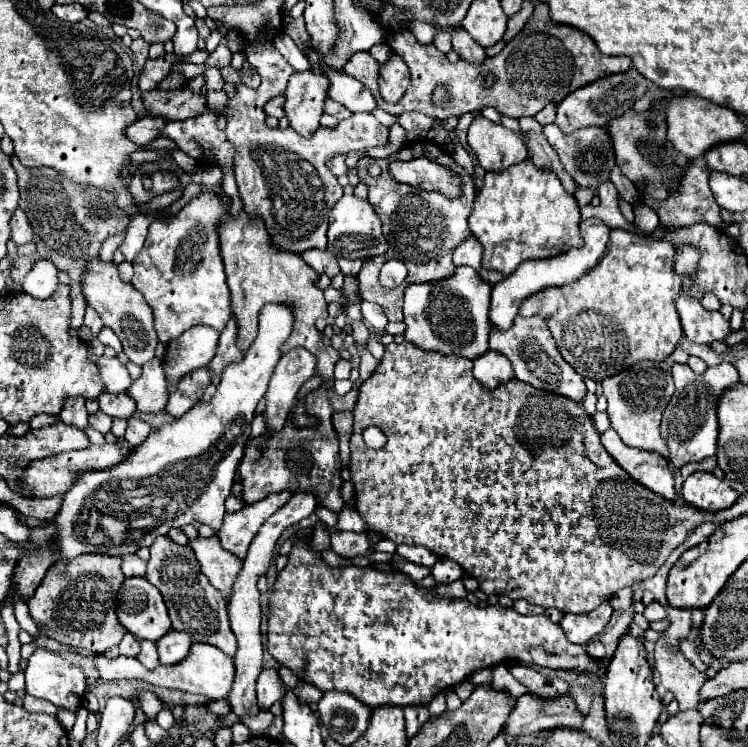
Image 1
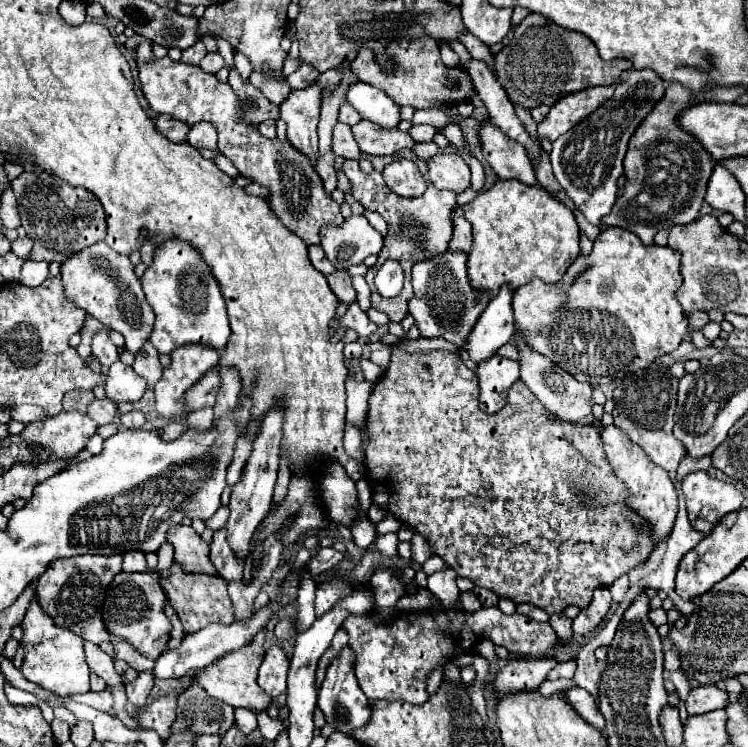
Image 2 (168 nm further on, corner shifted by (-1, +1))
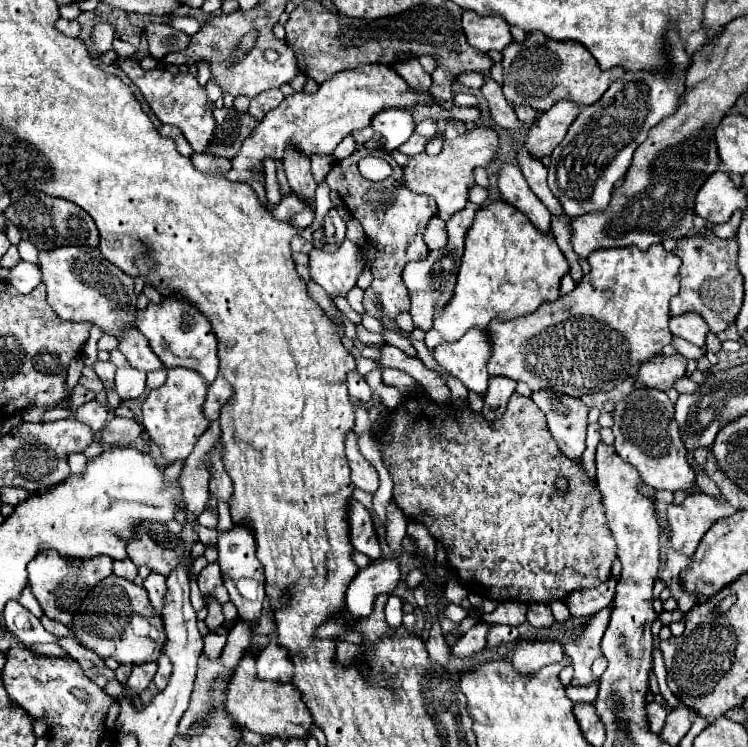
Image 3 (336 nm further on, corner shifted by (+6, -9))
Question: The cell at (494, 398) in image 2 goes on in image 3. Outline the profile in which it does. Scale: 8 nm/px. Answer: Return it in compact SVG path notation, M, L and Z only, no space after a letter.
M506 377L490 379L490 387L488 387L488 393L484 399L484 409L482 409L484 419L488 419L488 421L500 419L506 411L508 399L512 397L514 391L516 391L516 383L512 379L506 379Z

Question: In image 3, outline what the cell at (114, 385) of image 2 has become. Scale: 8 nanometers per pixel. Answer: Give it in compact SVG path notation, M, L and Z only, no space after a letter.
M134 367L116 369L116 391L120 399L136 399L146 389L146 371Z

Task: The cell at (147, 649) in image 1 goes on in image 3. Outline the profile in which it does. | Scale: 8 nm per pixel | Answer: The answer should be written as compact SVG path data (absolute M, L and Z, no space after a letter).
M150 573L150 577L144 581L144 589L150 595L150 603L156 611L162 609L164 603L164 593L166 593L166 577L160 577L156 573Z

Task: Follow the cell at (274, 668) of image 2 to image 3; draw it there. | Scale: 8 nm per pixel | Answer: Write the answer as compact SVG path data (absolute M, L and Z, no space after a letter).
M270 641L256 657L256 669L260 679L272 679L280 683L290 681L294 675L294 665L288 649L274 641Z

